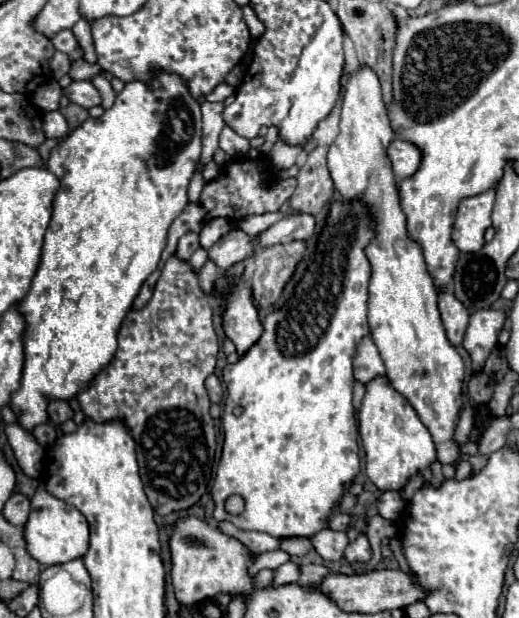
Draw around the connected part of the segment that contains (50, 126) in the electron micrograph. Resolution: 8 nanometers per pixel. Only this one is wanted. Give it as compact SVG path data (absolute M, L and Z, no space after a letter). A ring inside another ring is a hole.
M48 111L44 113L42 117L42 125L44 125L44 133L46 137L64 137L68 133L68 125L66 125L66 119L62 117L60 111Z

